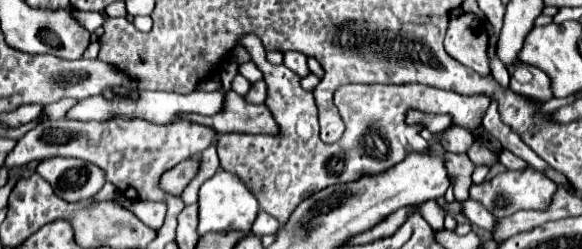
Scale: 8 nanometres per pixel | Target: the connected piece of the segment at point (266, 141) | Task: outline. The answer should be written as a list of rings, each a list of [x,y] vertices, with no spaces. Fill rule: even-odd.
[[[246,35],[242,39],[242,45],[250,51],[252,61],[264,73],[264,81],[268,85],[266,105],[270,107],[276,123],[280,125],[280,135],[276,139],[272,139],[272,135],[220,135],[220,143],[218,143],[220,167],[236,173],[252,189],[252,193],[258,197],[260,209],[270,213],[272,217],[276,217],[280,221],[280,225],[284,225],[290,219],[292,211],[304,199],[308,199],[312,193],[318,193],[318,191],[322,191],[326,187],[332,187],[332,185],[352,183],[352,181],[356,181],[364,175],[376,175],[380,171],[388,171],[390,167],[400,163],[408,153],[426,153],[428,151],[428,141],[420,137],[420,127],[408,127],[404,123],[404,111],[408,111],[408,107],[416,107],[416,109],[428,111],[428,113],[448,113],[452,117],[454,125],[460,125],[460,127],[464,127],[472,133],[476,127],[482,125],[482,119],[484,119],[484,115],[488,111],[488,105],[490,105],[490,101],[484,99],[484,95],[462,97],[462,95],[456,95],[454,91],[440,91],[436,87],[424,87],[420,83],[412,83],[412,85],[348,83],[348,85],[340,85],[340,89],[334,94],[334,104],[342,121],[346,123],[344,139],[340,139],[340,143],[326,145],[318,135],[316,103],[312,99],[312,93],[302,89],[300,77],[284,65],[268,63],[266,49],[256,39],[256,35]]]

